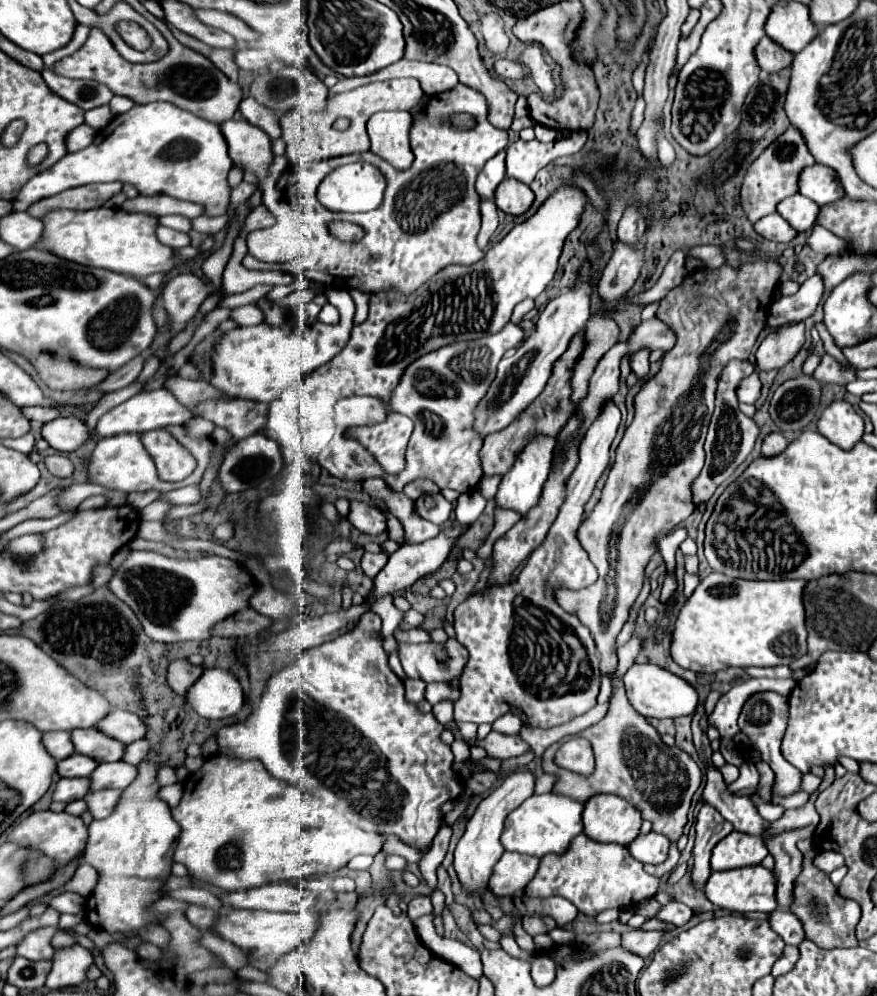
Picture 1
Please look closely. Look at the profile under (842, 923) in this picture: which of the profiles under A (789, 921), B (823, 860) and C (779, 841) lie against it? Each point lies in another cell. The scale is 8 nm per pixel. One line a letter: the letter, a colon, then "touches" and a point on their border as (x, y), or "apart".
A: touches (799, 920)
B: touches (816, 866)
C: touches (801, 869)

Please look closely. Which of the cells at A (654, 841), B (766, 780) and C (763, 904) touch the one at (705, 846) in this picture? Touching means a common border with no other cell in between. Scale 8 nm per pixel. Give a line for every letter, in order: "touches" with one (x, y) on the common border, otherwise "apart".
A: apart
B: apart
C: touches (707, 879)

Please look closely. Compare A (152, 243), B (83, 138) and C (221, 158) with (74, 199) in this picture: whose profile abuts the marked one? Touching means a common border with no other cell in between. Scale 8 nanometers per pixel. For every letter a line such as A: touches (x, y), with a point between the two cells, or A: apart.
A: touches (70, 209)
B: apart
C: touches (73, 187)

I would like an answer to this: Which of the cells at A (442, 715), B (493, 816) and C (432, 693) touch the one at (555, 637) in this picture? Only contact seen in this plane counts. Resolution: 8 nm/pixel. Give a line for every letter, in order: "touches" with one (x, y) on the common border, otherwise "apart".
A: touches (452, 711)
B: apart
C: touches (457, 697)

